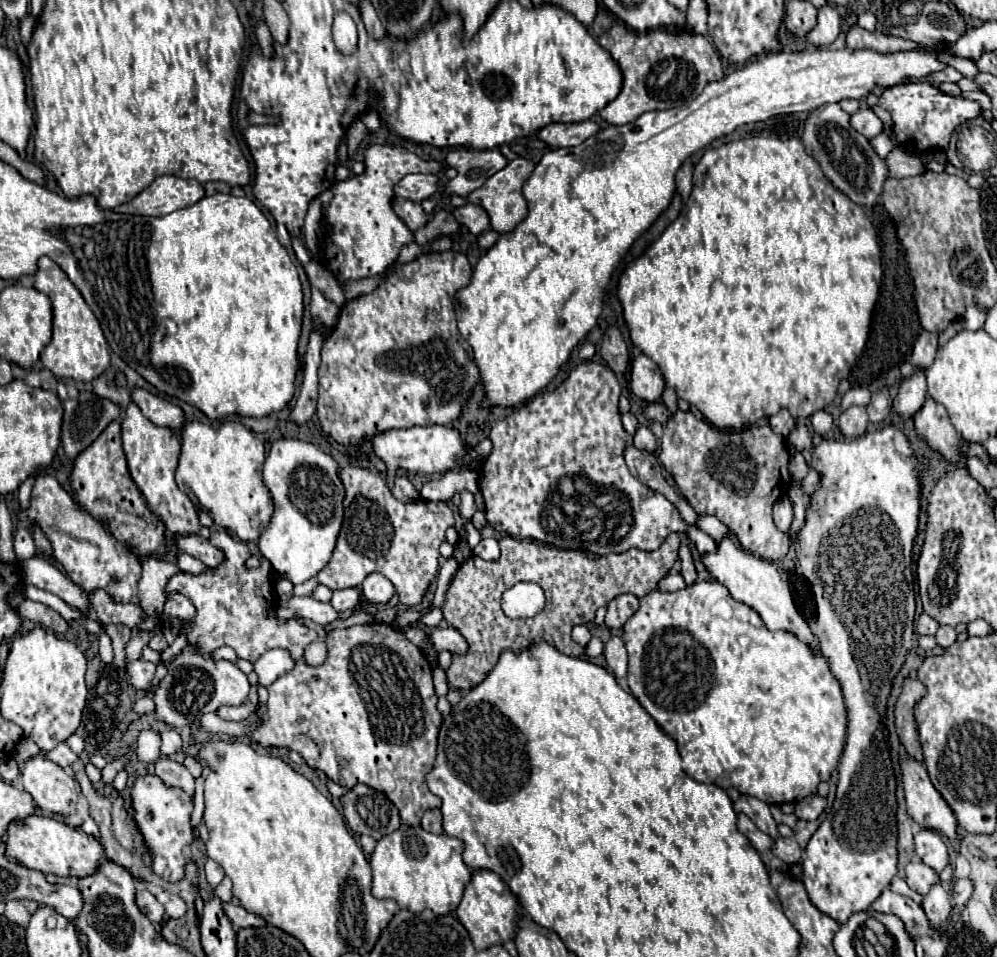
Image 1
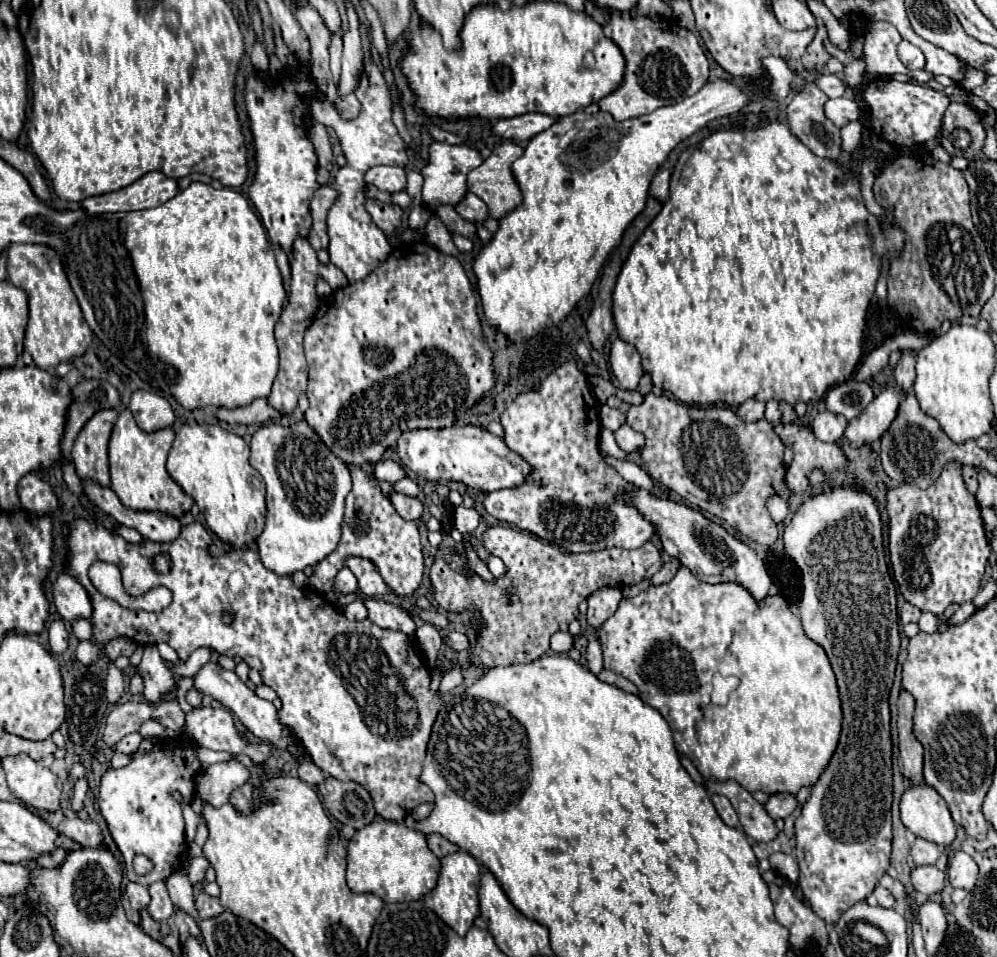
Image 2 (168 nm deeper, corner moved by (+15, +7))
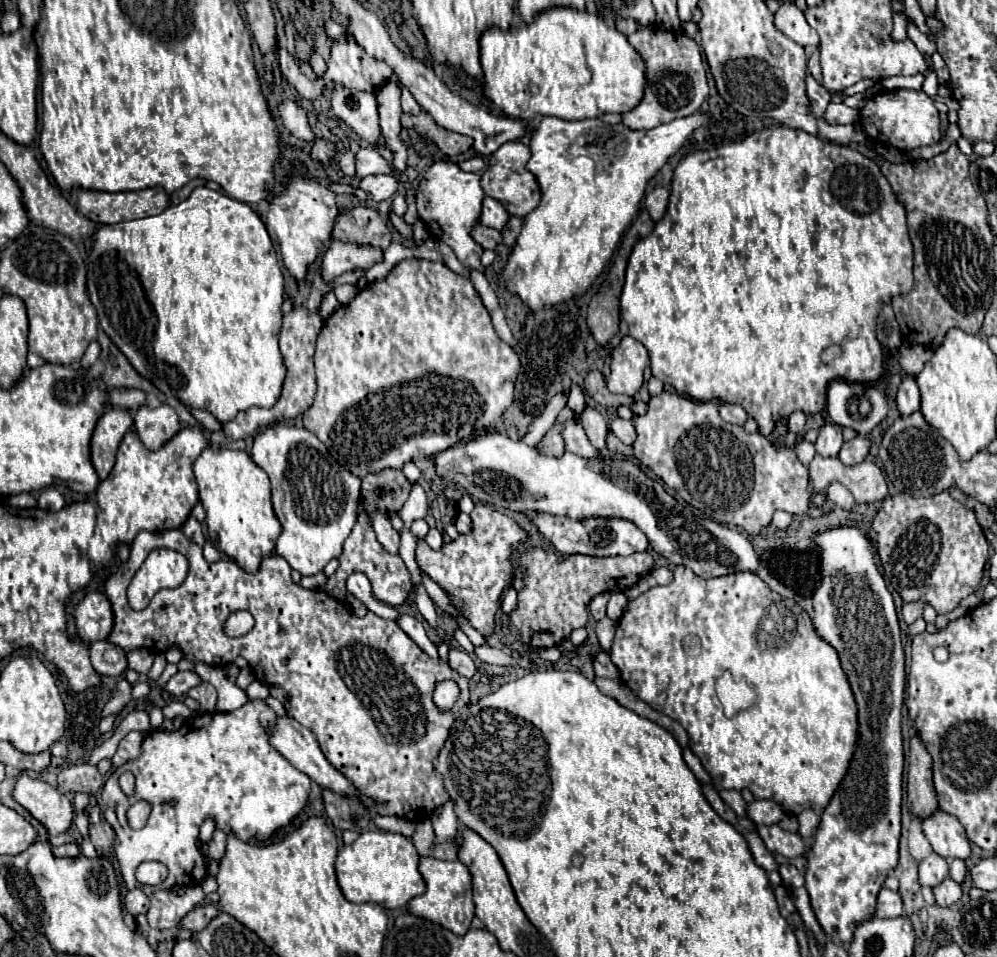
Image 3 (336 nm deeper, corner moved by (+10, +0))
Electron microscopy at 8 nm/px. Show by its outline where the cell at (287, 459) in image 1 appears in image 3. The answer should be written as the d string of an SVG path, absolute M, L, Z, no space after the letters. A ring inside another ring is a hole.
M277 424L265 428L253 442L251 458L271 480L273 508L283 526L275 552L301 576L321 572L331 558L341 554L343 542L355 526L361 478L339 466L325 444L303 426Z

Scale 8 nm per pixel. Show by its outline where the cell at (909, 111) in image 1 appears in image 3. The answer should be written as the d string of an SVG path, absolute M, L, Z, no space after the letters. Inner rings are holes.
M887 90L867 98L861 110L861 124L873 142L881 142L903 152L919 146L933 146L941 140L939 112L923 90Z

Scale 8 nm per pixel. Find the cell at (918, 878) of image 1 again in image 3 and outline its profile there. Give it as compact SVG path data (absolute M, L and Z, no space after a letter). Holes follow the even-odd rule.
M945 878L939 886L933 888L933 892L935 892L935 898L937 898L939 906L951 906L951 904L959 902L961 896L963 896L961 886L957 882L953 882L951 878Z

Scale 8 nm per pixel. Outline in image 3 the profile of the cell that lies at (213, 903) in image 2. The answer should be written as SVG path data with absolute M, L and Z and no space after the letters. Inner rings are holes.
M203 904L203 906L197 906L197 908L193 908L187 916L183 916L181 920L179 920L179 926L181 928L187 928L189 932L201 932L209 922L211 922L211 918L215 918L217 916L217 912L219 912L219 908L217 906L213 906L213 904Z

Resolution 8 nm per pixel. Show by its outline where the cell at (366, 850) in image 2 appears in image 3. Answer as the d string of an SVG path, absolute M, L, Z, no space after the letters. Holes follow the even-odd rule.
M365 830L353 844L337 852L335 872L339 888L349 902L375 902L383 908L401 908L413 896L425 892L425 882L417 870L417 862L419 854L411 838L383 830Z

